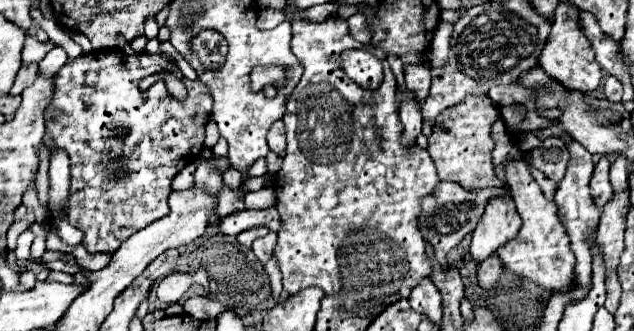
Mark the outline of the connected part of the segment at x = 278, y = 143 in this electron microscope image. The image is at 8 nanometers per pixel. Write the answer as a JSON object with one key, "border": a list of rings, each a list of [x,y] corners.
{"border":[[[276,122],[270,132],[268,132],[268,148],[274,152],[274,154],[280,154],[282,150],[286,150],[286,128],[284,128],[284,122]]]}

